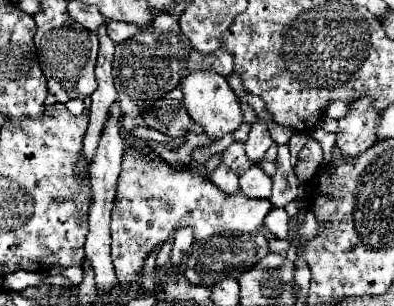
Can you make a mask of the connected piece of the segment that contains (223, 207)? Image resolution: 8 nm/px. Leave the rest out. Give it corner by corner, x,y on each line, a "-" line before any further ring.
129,149
123,157
123,171
117,181
117,203
111,217
111,257
117,281
123,287
139,281
137,273
145,257
155,245
165,243
177,227
191,225
197,241
223,231
255,233
271,209
273,205
269,199
249,199
243,191
225,195
199,171
175,171
157,157
147,157
143,151

